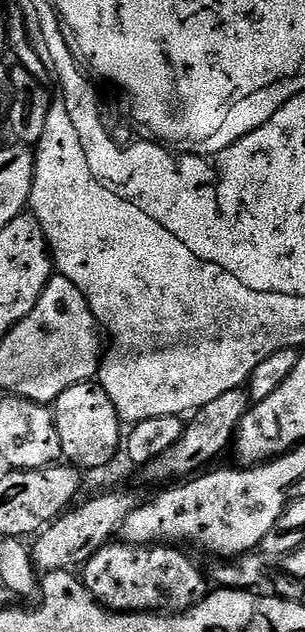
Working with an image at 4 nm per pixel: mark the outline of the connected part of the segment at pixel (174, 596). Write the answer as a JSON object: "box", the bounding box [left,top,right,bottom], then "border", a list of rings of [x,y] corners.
{"box":[82,542,210,614],"border":[[[109,542],[82,565],[86,590],[97,604],[112,612],[158,612],[175,614],[203,600],[210,584],[200,568],[176,546],[145,546]]]}

